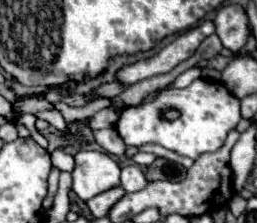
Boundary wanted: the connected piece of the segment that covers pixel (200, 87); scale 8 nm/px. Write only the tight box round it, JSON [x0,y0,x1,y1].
[116,79,240,159]

